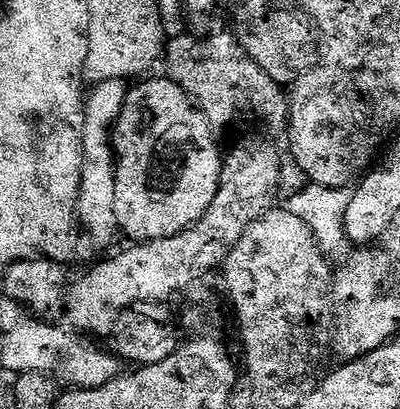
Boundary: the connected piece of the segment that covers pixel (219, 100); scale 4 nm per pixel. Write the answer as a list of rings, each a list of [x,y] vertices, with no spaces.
[[[230,30],[216,33],[211,40],[197,40],[189,34],[171,36],[164,44],[164,64],[165,60],[165,75],[186,92],[215,129],[221,130],[225,124],[232,123],[241,108],[258,112],[259,118],[274,128],[281,129],[285,125],[288,96],[283,85],[270,78],[241,49]]]

